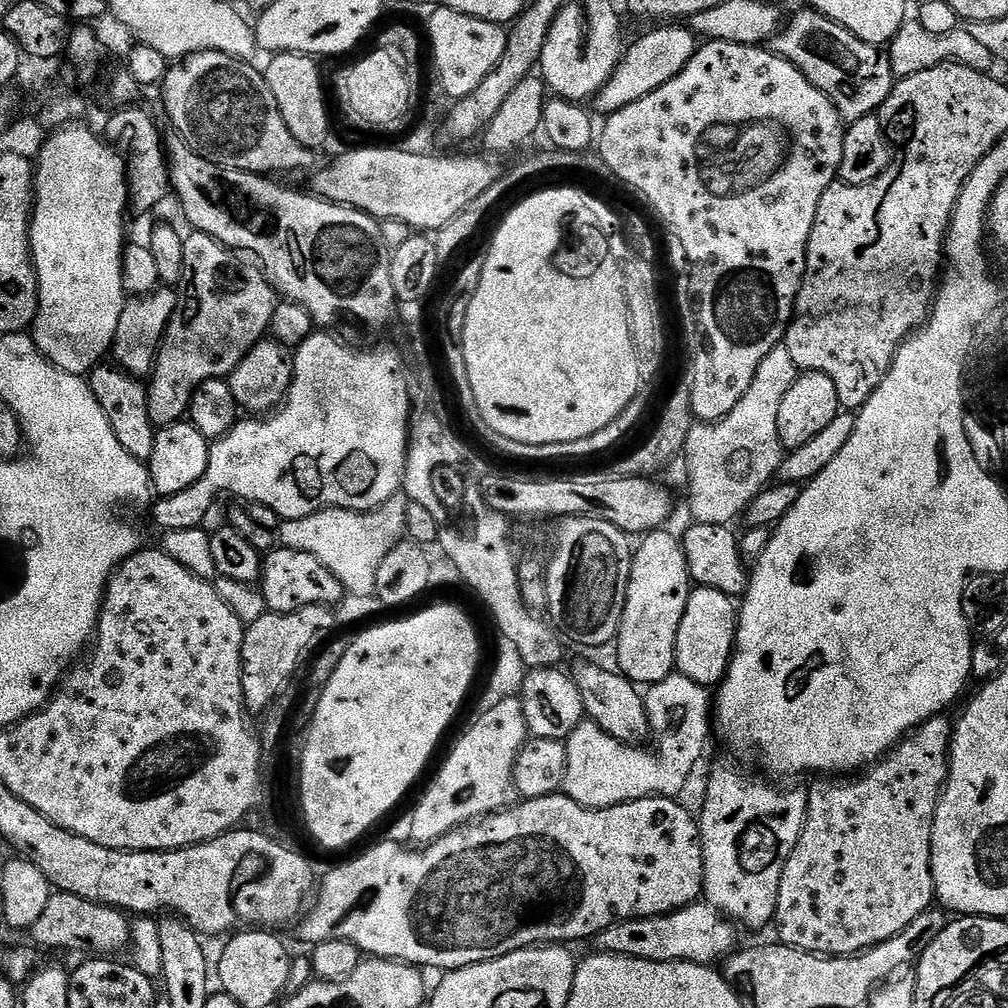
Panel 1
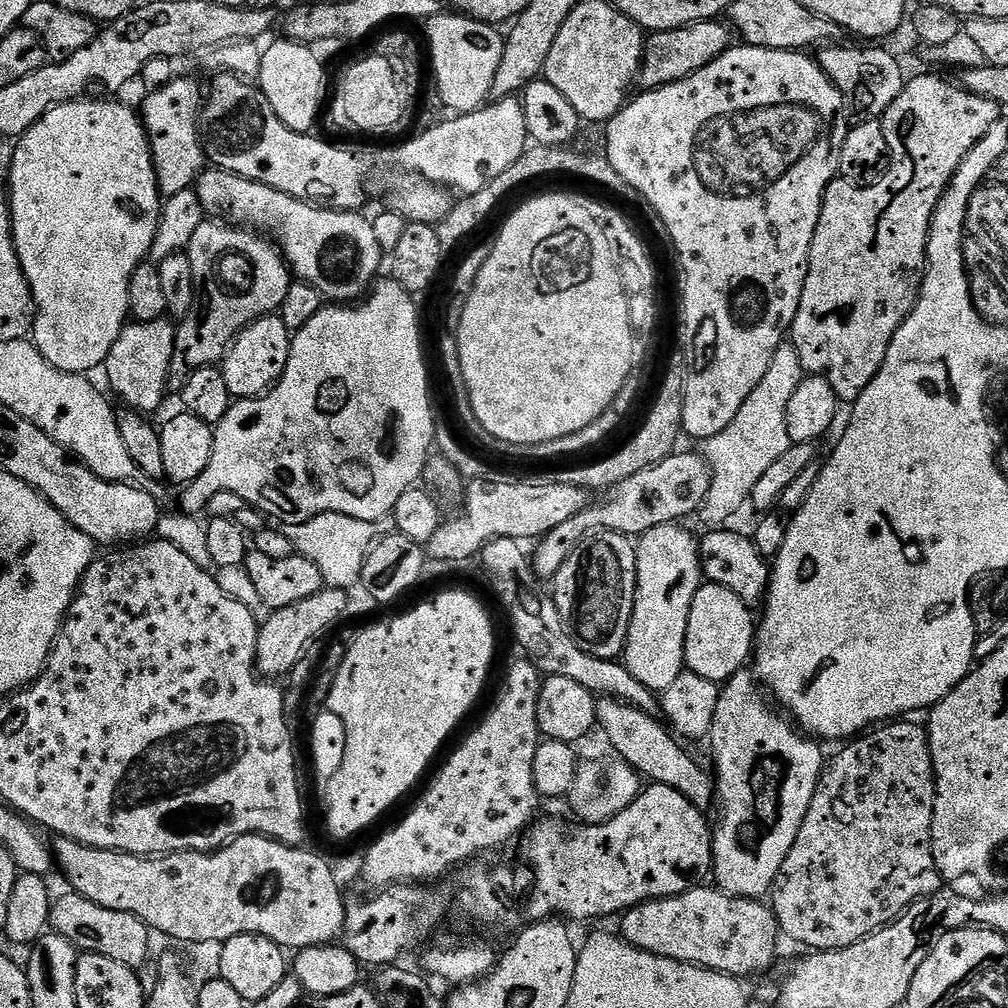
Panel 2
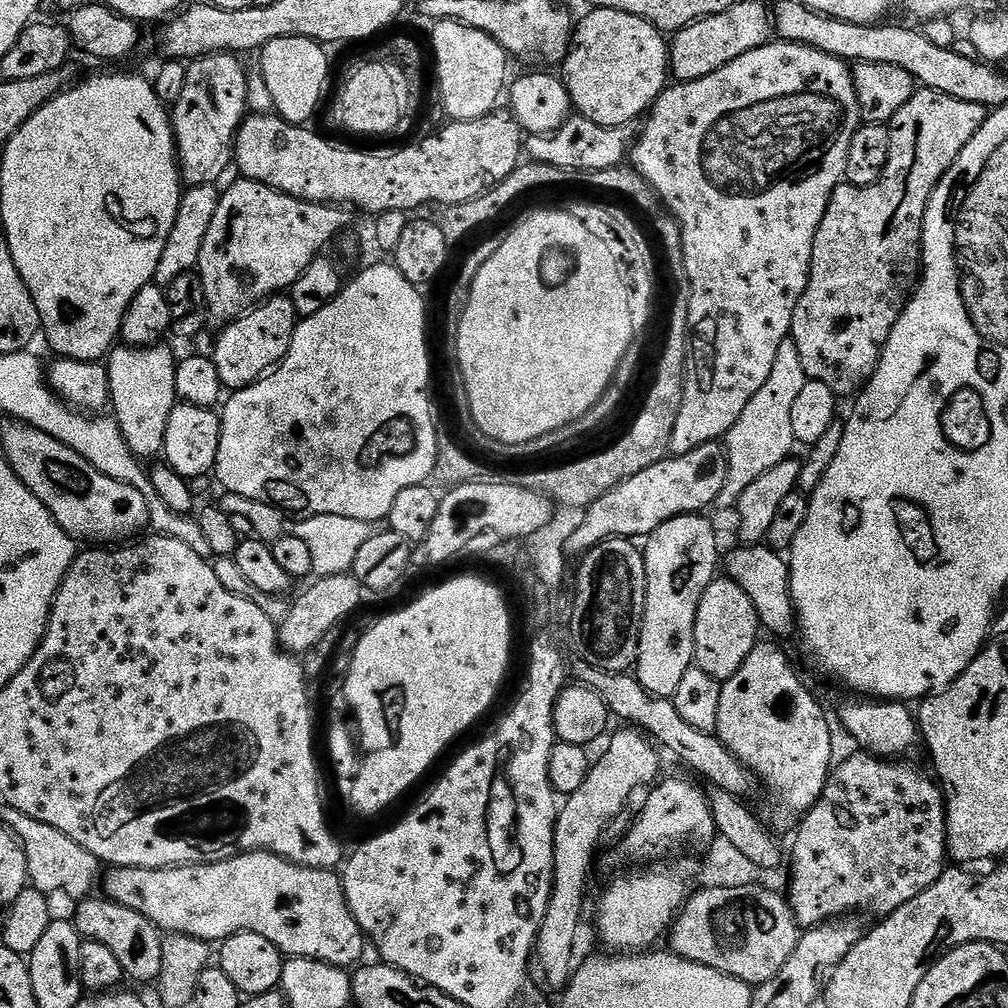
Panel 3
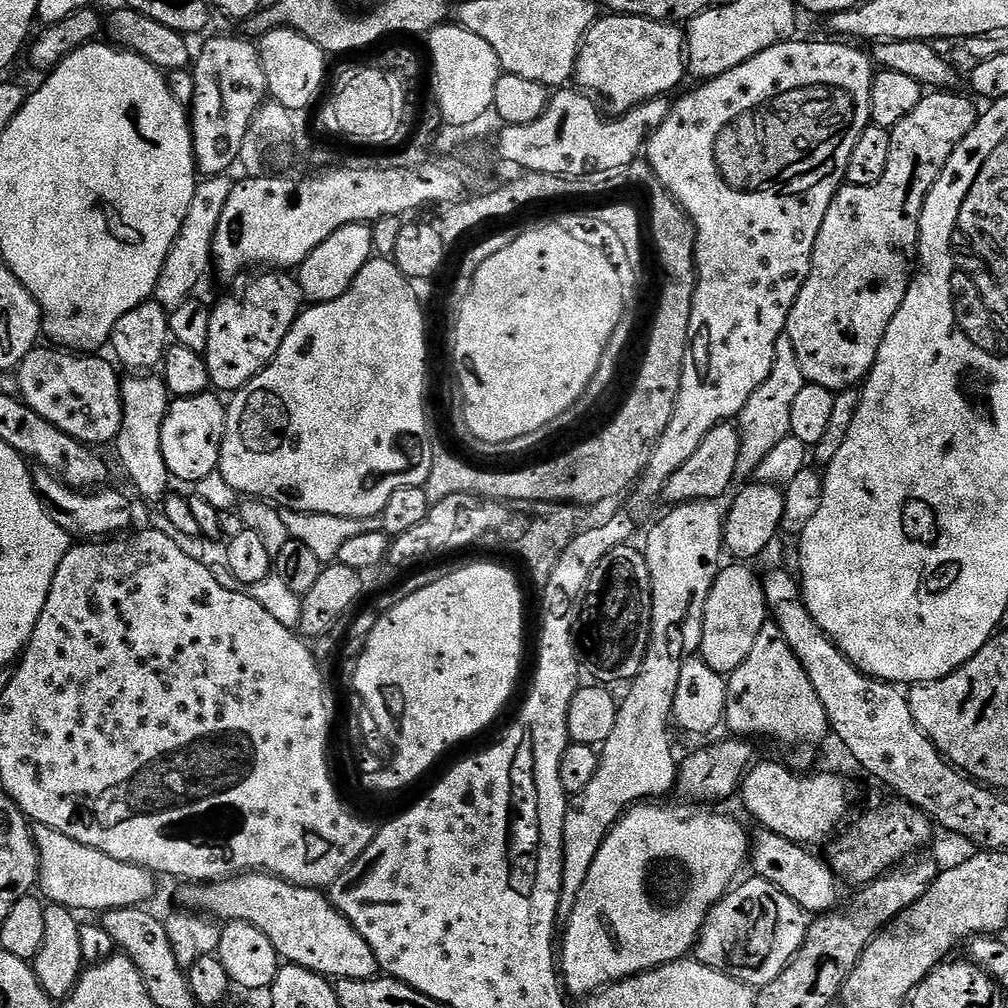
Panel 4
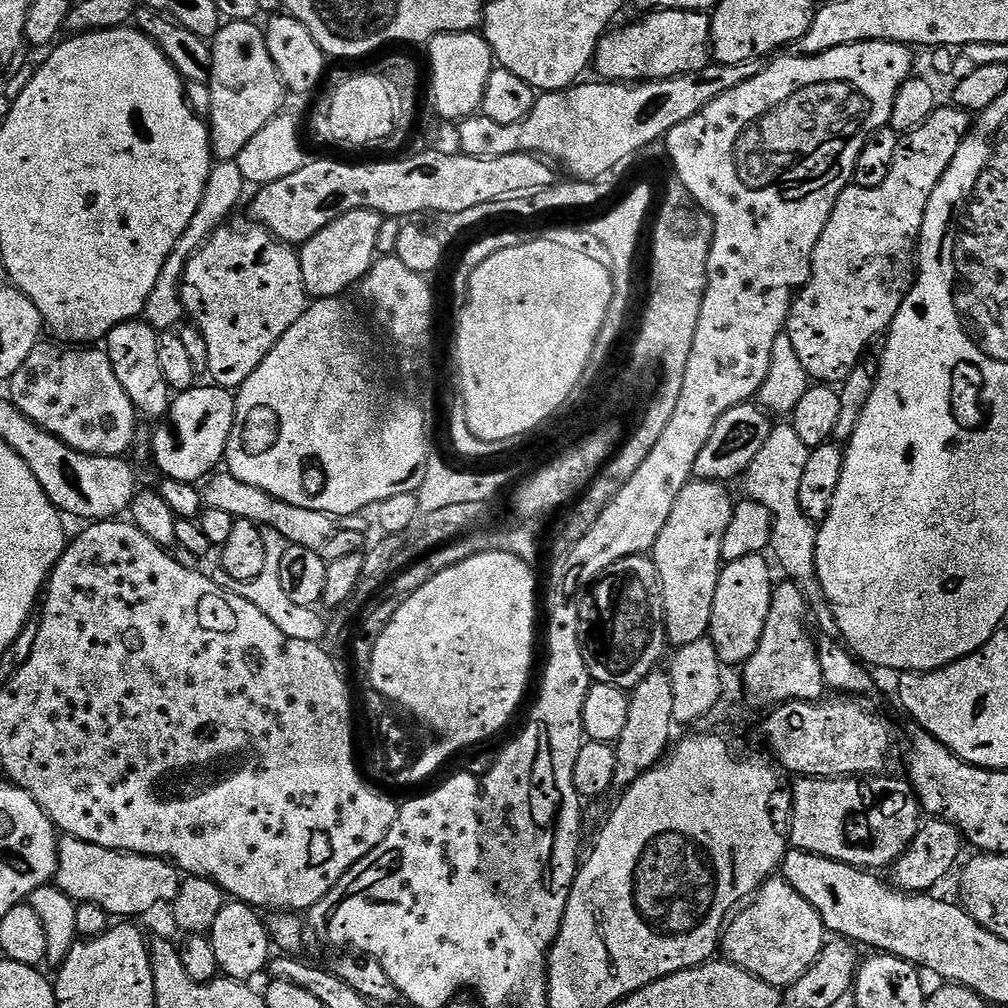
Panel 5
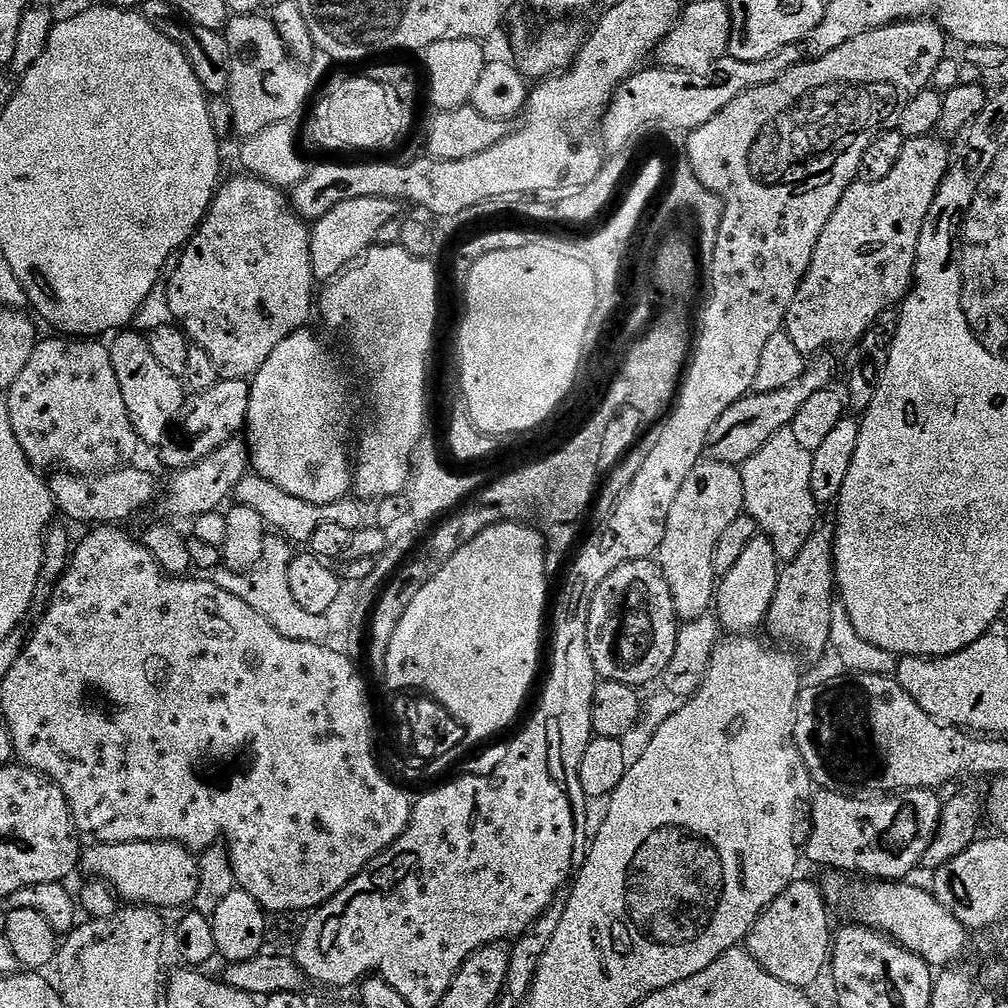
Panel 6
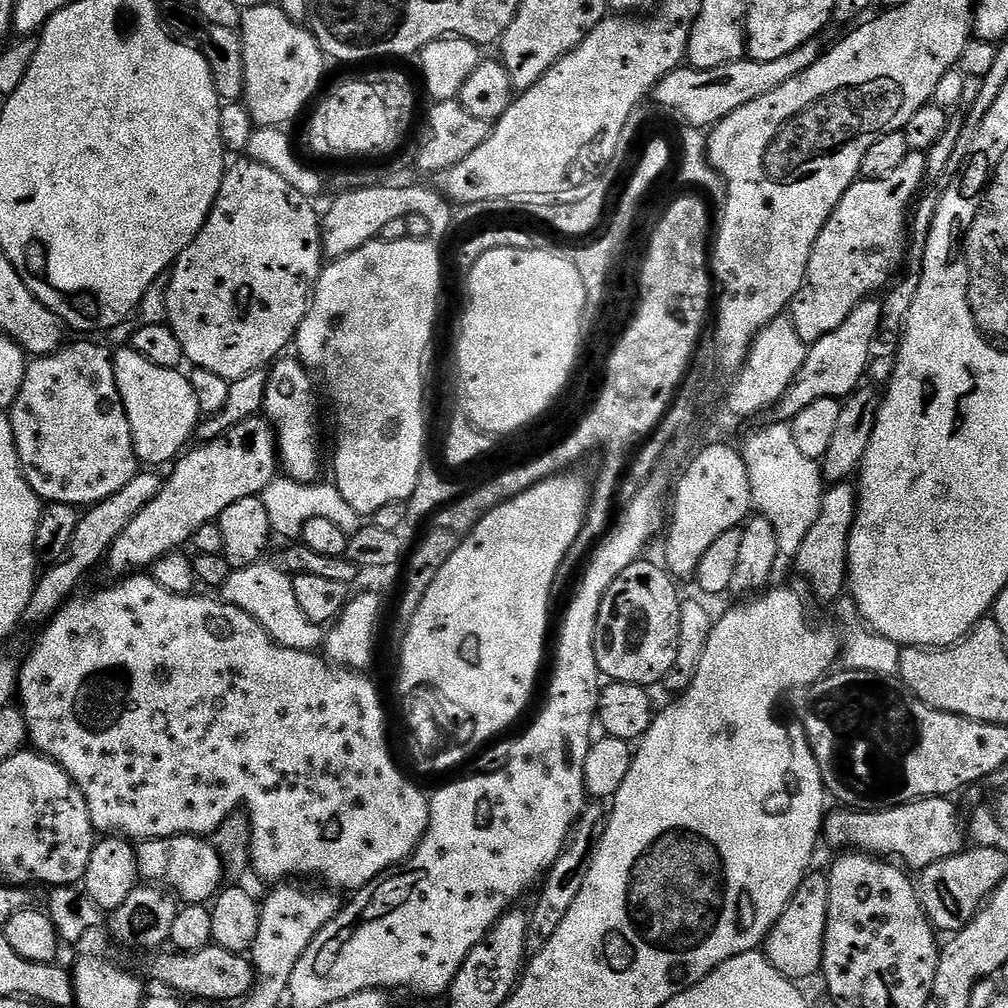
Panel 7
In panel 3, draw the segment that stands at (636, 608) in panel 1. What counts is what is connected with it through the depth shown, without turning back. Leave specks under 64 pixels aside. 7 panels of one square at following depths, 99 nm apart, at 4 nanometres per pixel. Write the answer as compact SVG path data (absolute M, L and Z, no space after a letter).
M689 514L670 518L646 538L643 545L646 566L646 606L640 627L634 675L655 696L675 697L686 670L694 666L694 622L698 602L710 582L717 579L716 532L709 517Z

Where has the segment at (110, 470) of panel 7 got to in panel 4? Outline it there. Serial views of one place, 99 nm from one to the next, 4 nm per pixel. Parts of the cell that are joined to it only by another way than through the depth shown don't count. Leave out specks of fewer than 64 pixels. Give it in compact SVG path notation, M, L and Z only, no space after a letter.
M56 346L47 347L33 348L15 369L20 399L34 410L34 414L46 418L46 422L58 426L58 430L81 444L111 445L122 426L122 380L116 377L117 365L111 359L103 360L100 354L77 354Z

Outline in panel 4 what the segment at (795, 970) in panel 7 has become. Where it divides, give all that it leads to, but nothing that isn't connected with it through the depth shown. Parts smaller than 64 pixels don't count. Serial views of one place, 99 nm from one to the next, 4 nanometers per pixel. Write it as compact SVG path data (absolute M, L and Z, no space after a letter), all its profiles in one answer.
M759 878L751 879L745 884L737 883L712 907L702 926L700 937L696 940L694 956L700 963L749 984L753 990L759 990L774 982L788 968L788 964L798 954L799 948L807 938L810 920L804 909L798 907L790 898L786 898L786 894L778 890L778 886Z

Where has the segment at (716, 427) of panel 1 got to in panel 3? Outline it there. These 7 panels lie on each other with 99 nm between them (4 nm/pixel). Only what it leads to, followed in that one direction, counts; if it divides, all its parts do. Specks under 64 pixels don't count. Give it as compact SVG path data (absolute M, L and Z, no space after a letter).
M791 338L778 346L778 355L774 357L774 370L770 370L770 378L750 402L746 402L746 410L738 417L738 422L730 426L722 443L728 459L726 482L722 486L719 507L731 509L742 498L742 490L755 482L761 474L766 474L770 466L778 466L778 462L789 459L793 455L792 448L797 447L794 438L794 426L790 422L790 414L794 410L794 401L802 386L808 384L806 370L802 370L802 357L798 354L798 346Z

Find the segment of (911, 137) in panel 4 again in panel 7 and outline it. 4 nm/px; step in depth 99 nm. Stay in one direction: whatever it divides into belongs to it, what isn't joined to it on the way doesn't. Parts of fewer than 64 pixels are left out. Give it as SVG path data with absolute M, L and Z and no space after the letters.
M912 150L906 158L902 158L898 170L886 174L886 178L857 179L855 184L848 187L846 194L842 194L834 214L830 214L826 226L822 226L822 234L818 234L818 242L814 242L804 285L800 287L790 305L792 325L796 327L805 344L810 346L818 342L818 338L830 334L830 330L838 330L838 326L842 326L842 322L850 318L850 314L863 300L876 294L879 288L889 287L890 281L897 275L905 259L906 233L910 228L910 209L917 199L916 191L919 190L920 183L925 183L927 174L928 161L925 153Z

